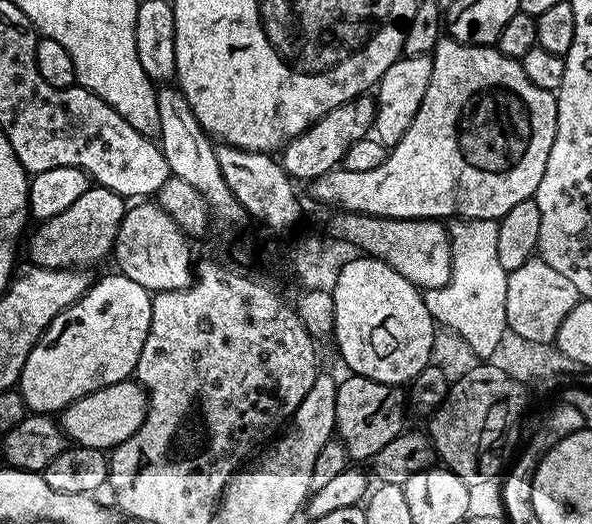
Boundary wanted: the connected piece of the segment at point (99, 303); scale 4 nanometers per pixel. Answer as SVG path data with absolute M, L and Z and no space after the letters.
M130 274L107 275L104 279L96 278L86 295L57 313L57 317L53 317L45 333L33 345L19 374L17 389L28 412L36 415L62 413L70 403L97 389L132 378L141 357L141 349L145 345L145 337L149 333L151 297L152 292L142 287Z

